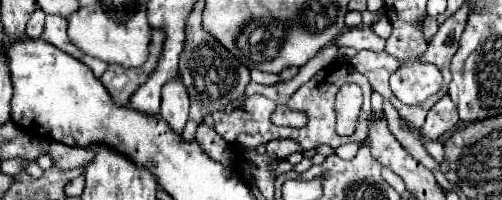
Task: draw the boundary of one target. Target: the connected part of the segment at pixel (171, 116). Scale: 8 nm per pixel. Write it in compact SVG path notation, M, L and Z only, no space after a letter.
M181 78L179 82L167 82L163 86L163 98L161 98L161 118L169 124L169 128L181 136L183 134L183 128L185 128L185 122L187 122L187 114L189 114L189 96L185 94L185 88L181 86Z

